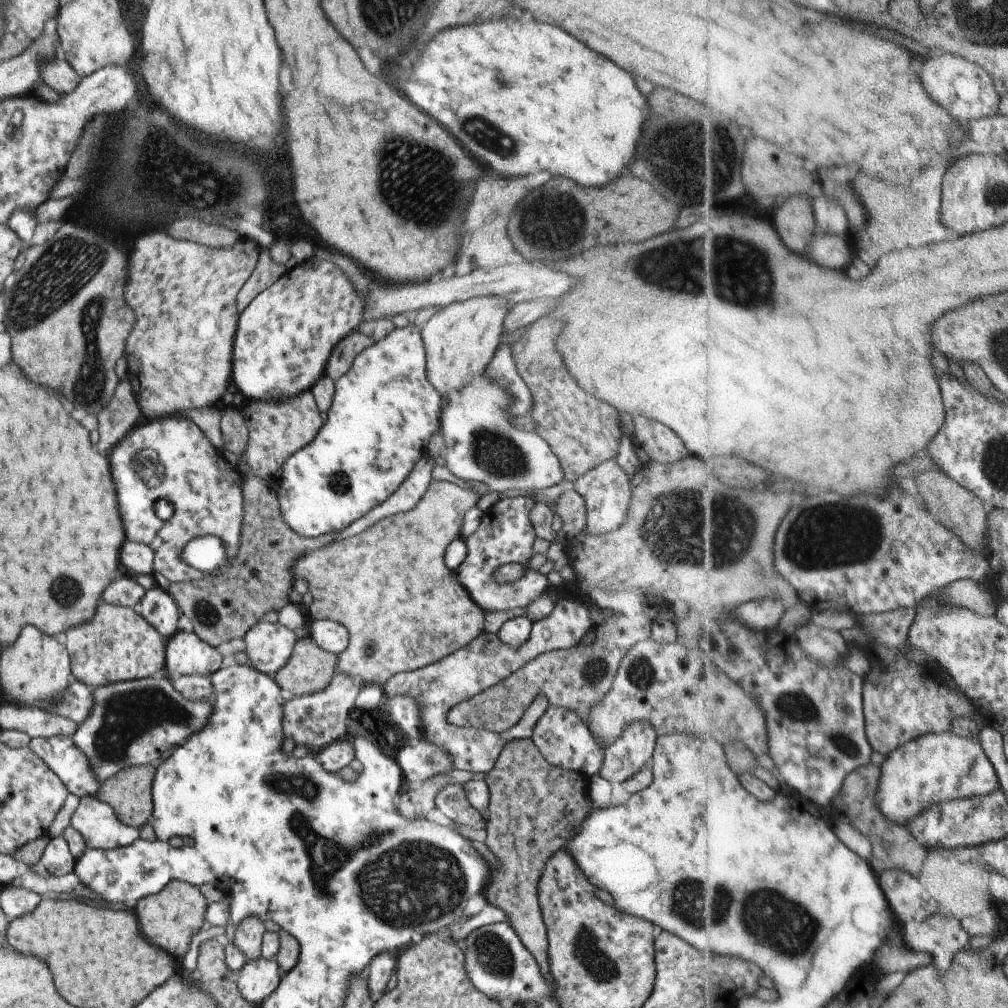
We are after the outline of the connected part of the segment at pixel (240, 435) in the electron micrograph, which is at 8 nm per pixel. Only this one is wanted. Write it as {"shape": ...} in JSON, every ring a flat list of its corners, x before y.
{"shape":[[233,406,227,407,221,414,220,428,224,440,222,450,232,452,240,460,248,444,248,428,240,409]]}

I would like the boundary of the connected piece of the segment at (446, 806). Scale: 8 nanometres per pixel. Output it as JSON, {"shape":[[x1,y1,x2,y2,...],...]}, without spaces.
{"shape":[[446,784,435,797,435,807,459,825,486,828,487,818,466,800,462,784]]}

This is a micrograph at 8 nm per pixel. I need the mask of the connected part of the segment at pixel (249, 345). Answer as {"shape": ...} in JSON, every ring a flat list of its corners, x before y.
{"shape":[[316,257,297,263,239,313,231,386,243,400,268,401,286,400,311,389,325,375,326,364,336,344,359,327,362,310,362,298,338,266]]}

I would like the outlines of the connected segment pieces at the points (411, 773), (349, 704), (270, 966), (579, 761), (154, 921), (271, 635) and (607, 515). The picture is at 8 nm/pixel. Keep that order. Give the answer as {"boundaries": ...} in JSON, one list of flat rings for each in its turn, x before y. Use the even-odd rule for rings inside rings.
{"boundaries":[[[423,736,415,742,408,742,397,755,402,774,412,786,432,780,438,774,452,772,452,758,444,748,430,744]],[[336,671,330,684,321,691,307,695,295,696,284,706,282,728,284,739,292,738,296,745,306,746,309,754,316,755,334,741,343,739,346,732,346,718,350,709,355,706,360,686,342,672]],[[260,956,258,960,245,962,237,976,237,987,242,998,258,1007,278,988,284,974,275,959]],[[551,705,546,708,534,726,531,741,550,764,568,768,574,772,582,772,589,778,598,775,604,760,605,752,602,752,600,744,594,740,589,725,584,724,576,712,566,708]],[[172,880,160,892,140,898,135,903,134,912,138,918,139,928,150,944,164,948,168,954,174,954,176,958,183,958,188,952,192,936,200,930,205,921,204,912,207,904,201,887,182,880]],[[266,620,256,623,243,639,249,664,271,676,288,662,297,641,293,630]],[[617,460,599,464,588,474,575,480,571,487,585,501,587,515,584,530,588,534,592,534,592,537,614,532,620,526,627,524,628,510,630,510,630,503,632,502,632,488,628,476,624,474,624,470,620,468]]]}

